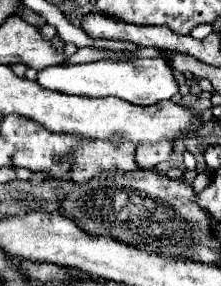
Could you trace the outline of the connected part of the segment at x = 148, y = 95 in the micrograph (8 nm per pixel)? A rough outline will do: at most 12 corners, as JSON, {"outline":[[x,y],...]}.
{"outline":[[164,59],[96,61],[38,71],[66,95],[156,105],[178,93]]}

